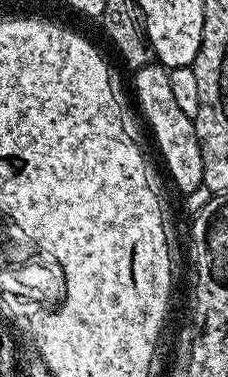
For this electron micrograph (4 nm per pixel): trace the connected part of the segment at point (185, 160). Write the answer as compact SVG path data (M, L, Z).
M149 64L135 71L136 78L136 102L156 137L156 146L164 157L164 166L172 177L172 182L181 190L181 195L188 195L204 184L204 165L202 164L202 152L196 135L196 123L193 118L186 116L182 108L178 108L170 88L170 76L168 70L159 64Z

